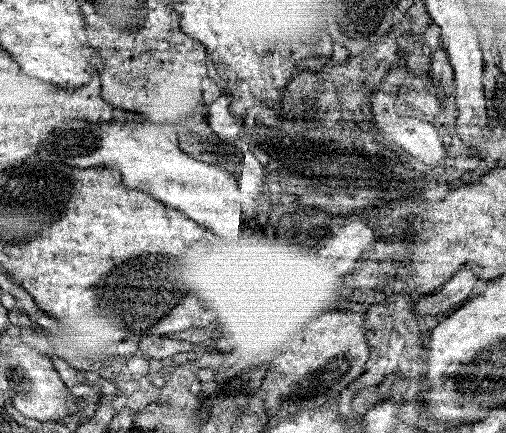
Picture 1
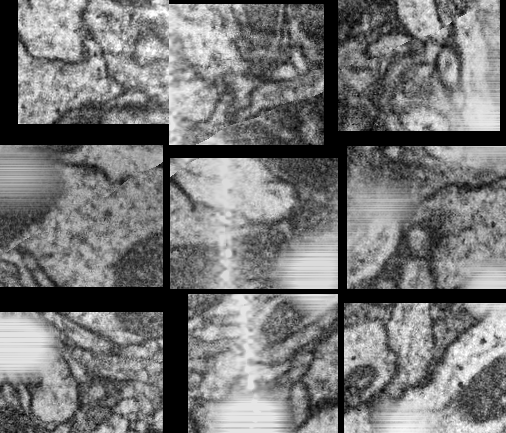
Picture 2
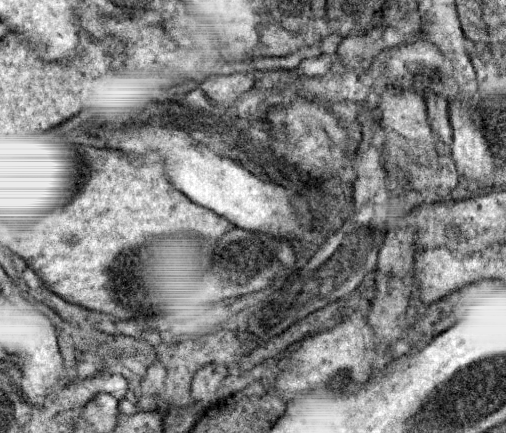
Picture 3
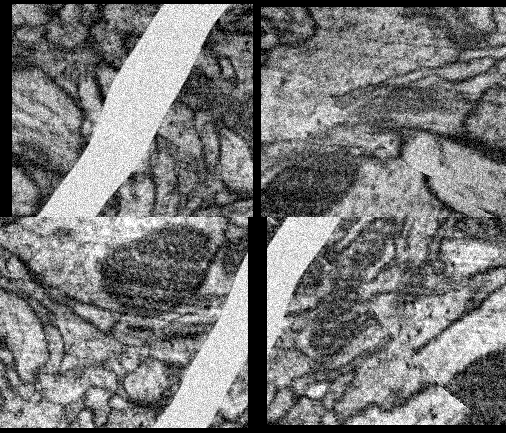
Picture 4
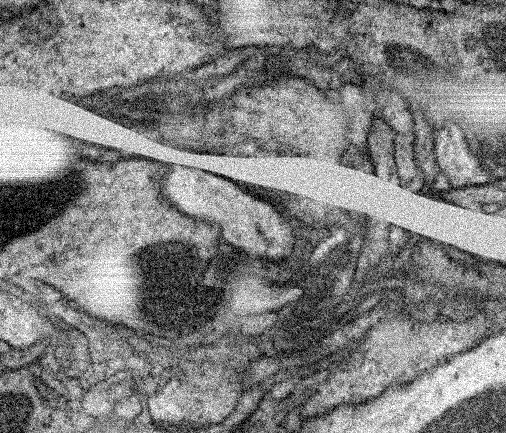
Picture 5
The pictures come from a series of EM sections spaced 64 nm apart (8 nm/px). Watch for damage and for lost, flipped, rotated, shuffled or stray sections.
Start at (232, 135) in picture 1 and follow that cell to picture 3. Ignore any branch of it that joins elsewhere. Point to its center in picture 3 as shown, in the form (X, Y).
(226, 90)

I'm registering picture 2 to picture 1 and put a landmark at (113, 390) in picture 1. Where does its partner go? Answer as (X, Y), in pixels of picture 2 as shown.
(130, 393)

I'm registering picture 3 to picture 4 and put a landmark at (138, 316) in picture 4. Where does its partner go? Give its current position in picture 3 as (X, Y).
(145, 319)

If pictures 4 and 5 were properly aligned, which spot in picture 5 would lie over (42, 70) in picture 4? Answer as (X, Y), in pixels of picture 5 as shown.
(308, 83)

